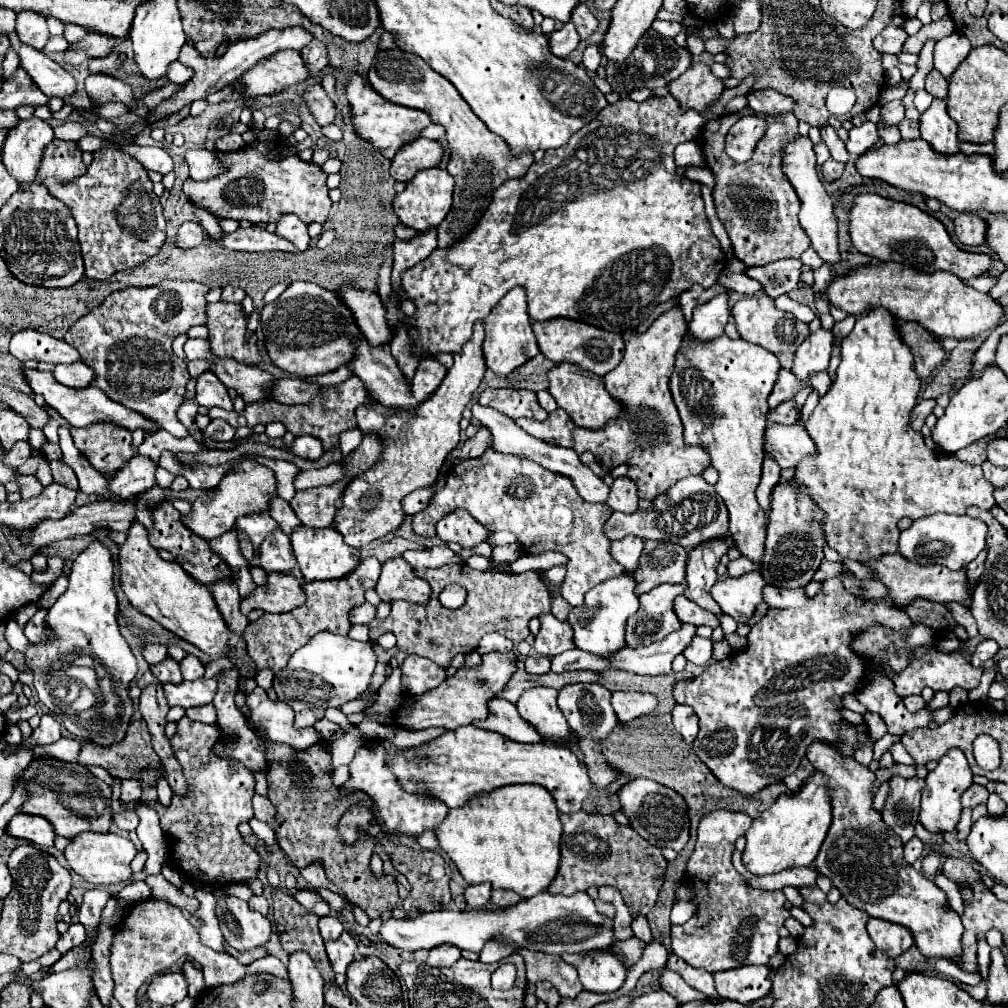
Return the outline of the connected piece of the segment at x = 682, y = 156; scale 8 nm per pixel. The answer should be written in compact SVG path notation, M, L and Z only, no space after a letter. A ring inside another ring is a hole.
M693 141L677 145L675 163L677 163L677 167L707 167L699 145L695 145Z

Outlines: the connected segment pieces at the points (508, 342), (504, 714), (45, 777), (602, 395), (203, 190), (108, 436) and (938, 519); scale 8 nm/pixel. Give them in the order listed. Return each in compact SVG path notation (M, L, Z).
M521 287L511 289L497 305L495 309L491 309L489 317L485 319L485 341L483 341L483 357L485 357L485 365L487 369L491 369L495 375L509 375L511 371L515 371L519 365L523 365L525 361L533 359L539 353L537 347L537 339L531 331L531 323L529 323L529 315L527 315L527 299L525 299L525 291Z
M497 697L489 705L489 717L483 719L483 721L475 721L475 727L495 731L495 733L505 735L505 737L509 737L513 741L519 741L519 743L541 741L537 731L527 721L521 719L515 705L505 701L505 699L497 699Z
M35 757L31 765L19 775L17 783L23 783L31 797L23 801L23 813L45 817L57 835L73 839L83 831L107 833L111 827L111 787L89 773L81 763L67 763L55 757Z
M559 363L555 369L549 371L549 389L547 389L557 405L567 411L567 415L573 419L577 427L587 427L587 429L601 429L609 419L617 417L621 411L619 401L611 399L609 393L605 391L603 379L597 375L591 375L589 371L583 371L581 367L573 363Z
M257 141L233 153L219 153L229 171L209 181L193 181L189 177L183 183L185 197L193 203L193 207L203 207L217 219L247 219L251 223L271 223L279 221L281 213L293 213L305 223L325 223L331 209L331 199L327 195L327 175L323 173L323 169L319 165L313 165L311 161L301 161L297 155L267 161L265 151L273 147L275 143L263 145Z
M95 423L87 429L71 429L75 447L85 453L93 469L113 477L137 453L131 445L131 431L119 425Z
M929 515L911 523L909 529L901 531L899 553L915 563L939 563L947 569L967 567L985 549L987 525L969 515Z

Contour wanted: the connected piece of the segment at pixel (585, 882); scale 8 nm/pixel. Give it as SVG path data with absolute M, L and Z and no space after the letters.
M561 813L561 861L555 881L547 887L549 893L573 895L589 887L617 887L623 895L631 917L647 915L657 901L657 893L665 881L667 861L661 851L639 837L631 827L619 825L613 817L599 817L589 813Z

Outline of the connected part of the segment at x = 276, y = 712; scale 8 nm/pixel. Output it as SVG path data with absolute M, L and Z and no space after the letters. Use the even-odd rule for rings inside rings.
M255 687L249 693L247 705L251 709L249 721L259 725L269 735L271 741L289 743L295 749L307 749L309 745L321 741L321 737L317 735L317 731L313 727L295 729L293 727L293 717L295 717L293 709L283 701L273 703L261 687Z

